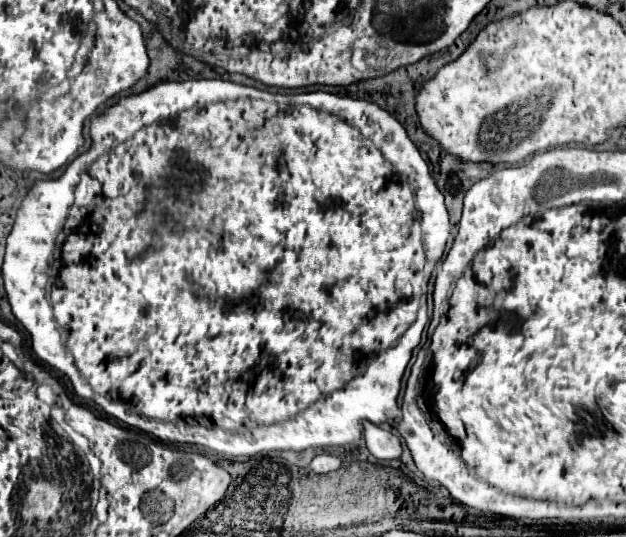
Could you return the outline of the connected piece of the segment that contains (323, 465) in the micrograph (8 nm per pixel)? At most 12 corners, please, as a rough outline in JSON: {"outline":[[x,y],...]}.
{"outline":[[320,454],[312,460],[310,470],[326,474],[338,470],[342,460],[332,454]]}

